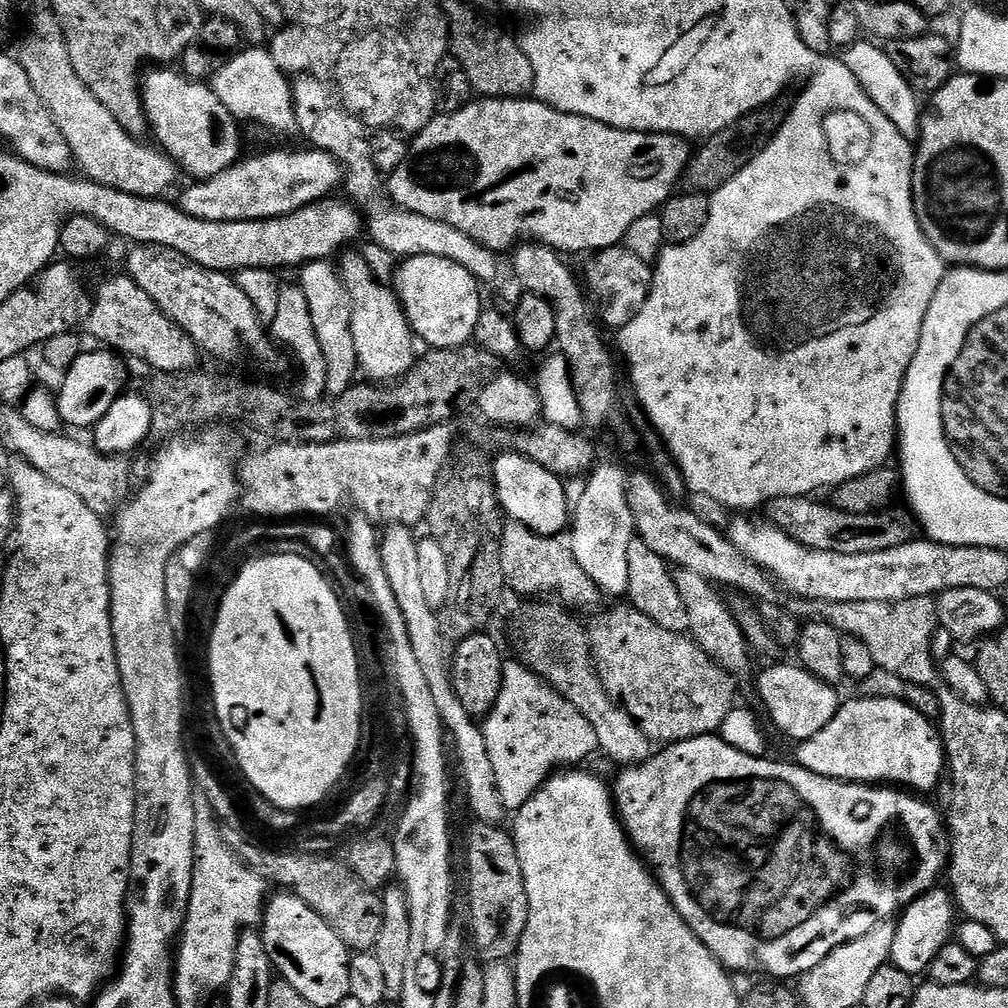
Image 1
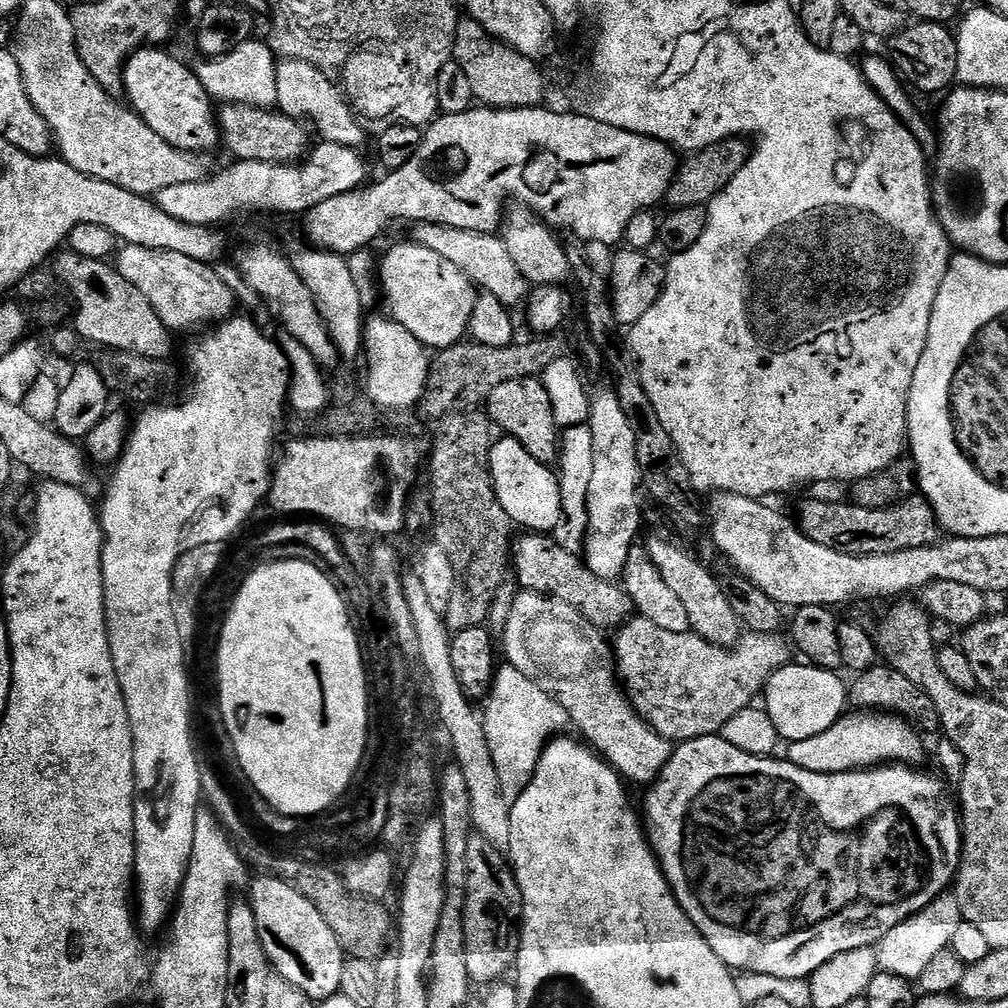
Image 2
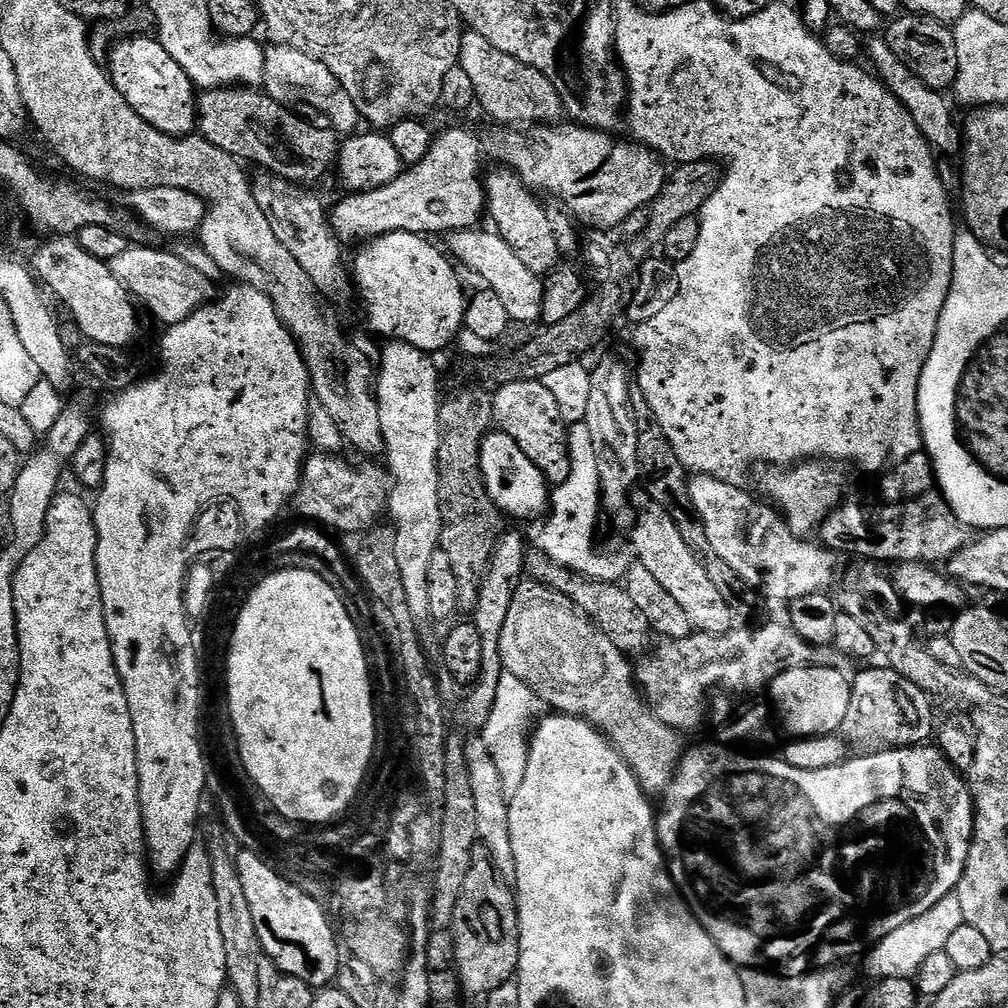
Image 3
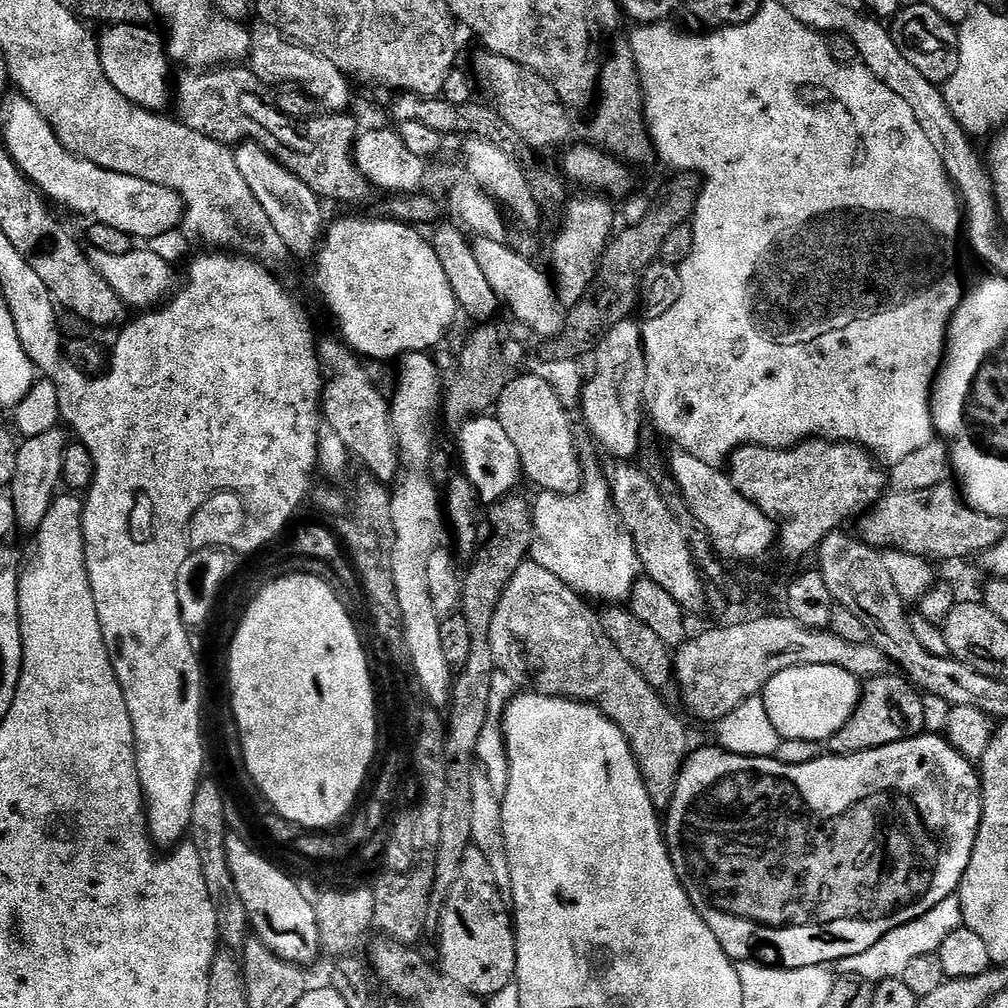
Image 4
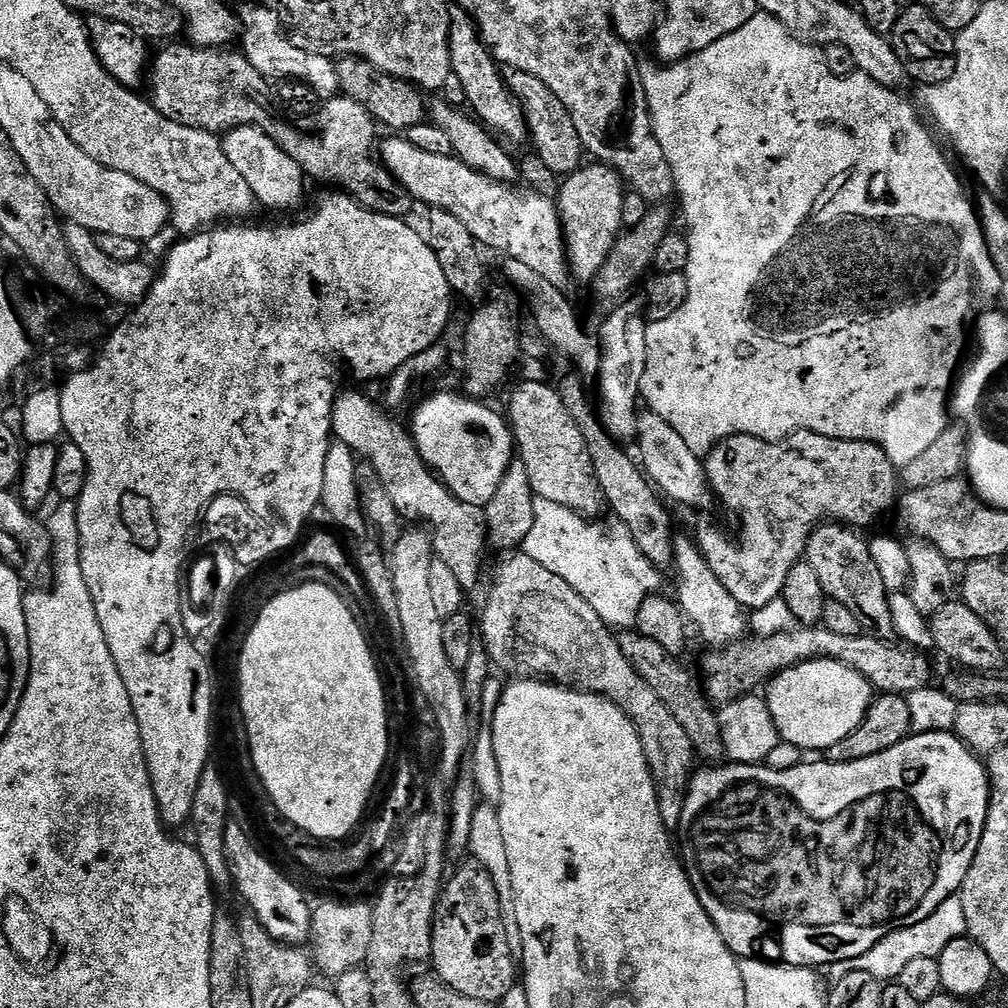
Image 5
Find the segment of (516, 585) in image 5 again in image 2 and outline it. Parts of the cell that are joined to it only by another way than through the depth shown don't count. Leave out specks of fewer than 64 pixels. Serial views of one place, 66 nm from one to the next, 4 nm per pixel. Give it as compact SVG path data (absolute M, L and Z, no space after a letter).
M517 591L508 608L508 619L503 621L504 652L507 663L513 664L522 674L535 680L550 698L554 698L566 710L571 727L581 732L579 735L603 759L620 773L625 781L633 780L636 784L651 785L660 777L660 771L671 758L674 751L673 741L658 735L639 714L633 710L631 702L624 694L621 681L616 674L616 661L613 649L604 641L605 633L596 628L582 614L562 601L553 600L542 593Z

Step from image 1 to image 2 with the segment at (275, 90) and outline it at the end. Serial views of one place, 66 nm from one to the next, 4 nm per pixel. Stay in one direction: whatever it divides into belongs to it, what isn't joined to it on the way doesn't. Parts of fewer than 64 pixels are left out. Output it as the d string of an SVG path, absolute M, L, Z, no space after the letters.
M253 38L242 46L230 50L230 54L215 58L204 58L199 61L200 65L195 65L196 77L202 82L202 86L208 91L208 95L213 101L223 102L224 104L253 104L256 108L276 108L276 66L277 57L273 55L271 49L263 39Z

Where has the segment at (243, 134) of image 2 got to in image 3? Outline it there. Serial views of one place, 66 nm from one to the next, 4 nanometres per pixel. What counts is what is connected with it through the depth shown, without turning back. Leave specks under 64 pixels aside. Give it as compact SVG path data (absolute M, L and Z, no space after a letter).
M252 86L210 88L201 91L196 101L196 126L199 135L203 136L206 142L218 146L218 150L226 150L226 154L230 154L234 159L258 164L258 168L265 173L272 173L290 184L312 186L310 184L318 183L327 172L333 171L338 151L338 136L327 127L315 128L314 125L307 124L302 117L295 116L292 112L295 111L270 98L267 92Z

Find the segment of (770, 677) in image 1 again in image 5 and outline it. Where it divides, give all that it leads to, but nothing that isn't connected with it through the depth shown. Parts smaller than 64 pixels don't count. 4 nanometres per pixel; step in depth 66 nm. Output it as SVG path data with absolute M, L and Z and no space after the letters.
M821 658L796 664L772 677L766 699L781 741L798 746L805 753L820 754L860 728L874 699L874 689L858 670Z

